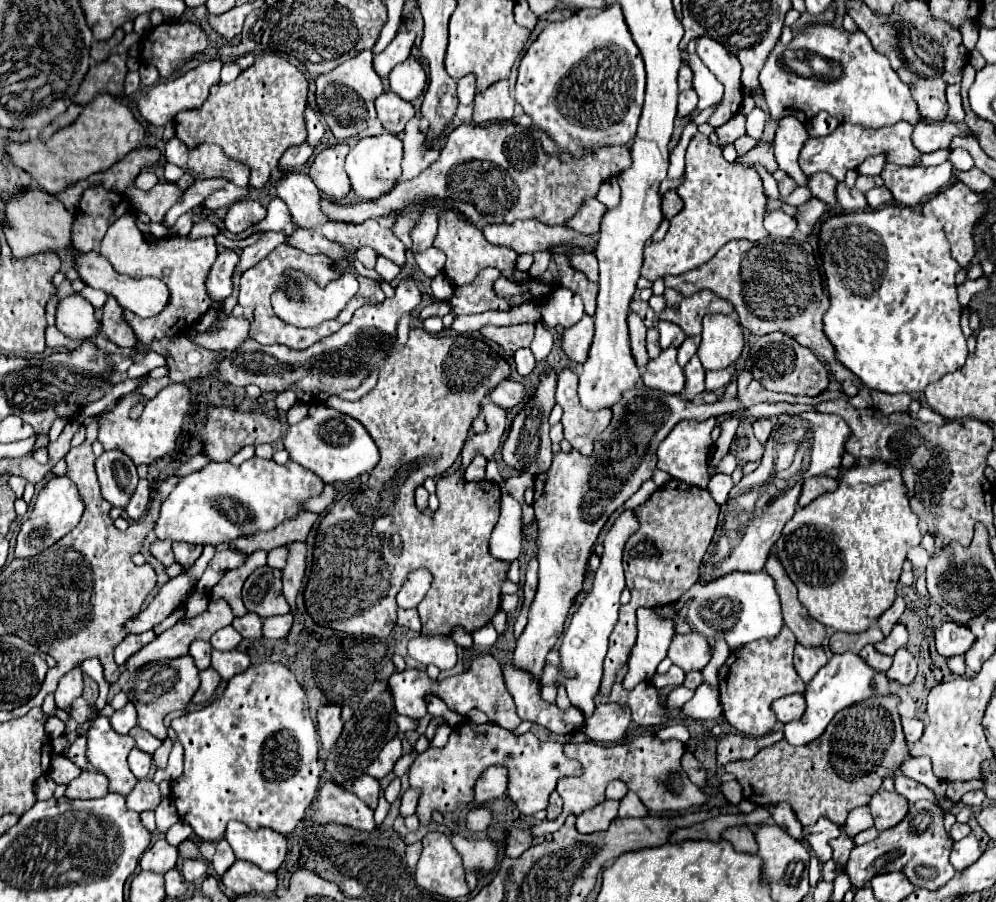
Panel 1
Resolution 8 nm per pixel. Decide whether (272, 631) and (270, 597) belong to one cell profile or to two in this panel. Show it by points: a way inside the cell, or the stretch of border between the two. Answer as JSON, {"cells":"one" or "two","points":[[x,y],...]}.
{"cells":"two","points":[[263,620],[267,619],[268,617],[273,617],[276,615],[285,615],[291,613],[292,611]]}

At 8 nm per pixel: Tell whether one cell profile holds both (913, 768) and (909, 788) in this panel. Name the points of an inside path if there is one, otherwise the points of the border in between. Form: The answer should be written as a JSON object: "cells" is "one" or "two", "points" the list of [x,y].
{"cells":"two","points":[[899,770],[899,772],[902,772],[902,775],[915,779],[926,787],[931,788],[938,802]]}

